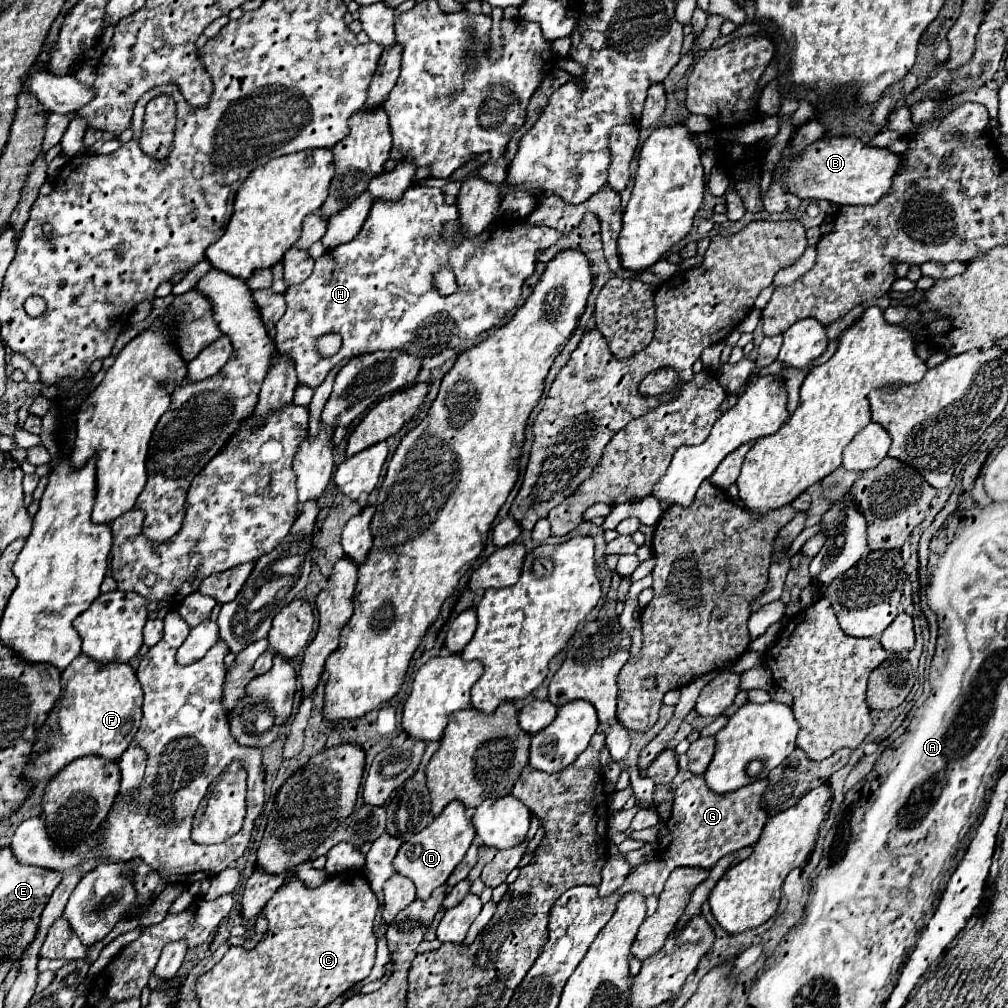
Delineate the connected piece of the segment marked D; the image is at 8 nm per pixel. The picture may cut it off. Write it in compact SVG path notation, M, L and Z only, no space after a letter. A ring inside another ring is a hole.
M453 801L443 809L439 817L435 817L435 821L429 827L425 827L421 833L413 835L407 843L401 845L397 857L393 859L393 867L399 875L415 883L417 899L425 901L431 897L433 889L445 885L453 869L461 863L467 849L471 847L473 837L475 837L475 827L471 819L465 815L465 805L461 805L459 801Z

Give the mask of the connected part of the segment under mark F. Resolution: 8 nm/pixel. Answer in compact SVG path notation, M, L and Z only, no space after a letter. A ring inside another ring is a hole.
M79 655L61 673L61 697L33 743L31 763L25 769L27 781L51 779L65 765L85 755L119 759L141 725L141 705L143 689L129 663L99 665L91 657Z

